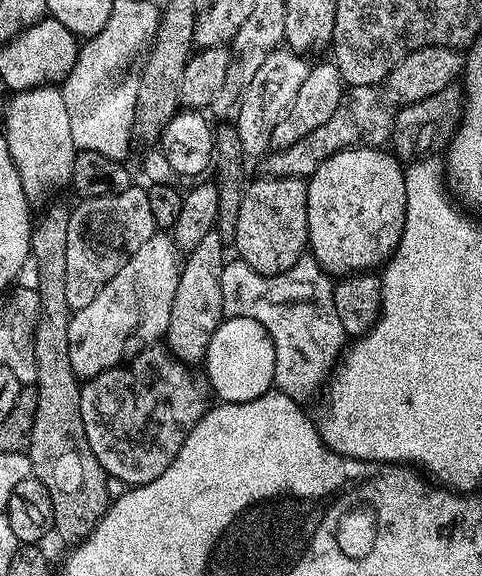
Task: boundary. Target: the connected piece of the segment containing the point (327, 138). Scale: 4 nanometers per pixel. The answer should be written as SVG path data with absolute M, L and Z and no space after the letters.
M347 86L341 96L341 104L329 115L325 124L313 128L309 136L301 136L297 144L289 144L289 148L271 150L258 159L259 174L269 178L302 178L311 177L329 156L342 150L360 148L383 148L391 137L393 121L392 107L387 107L388 99L379 95L380 91L373 86Z

